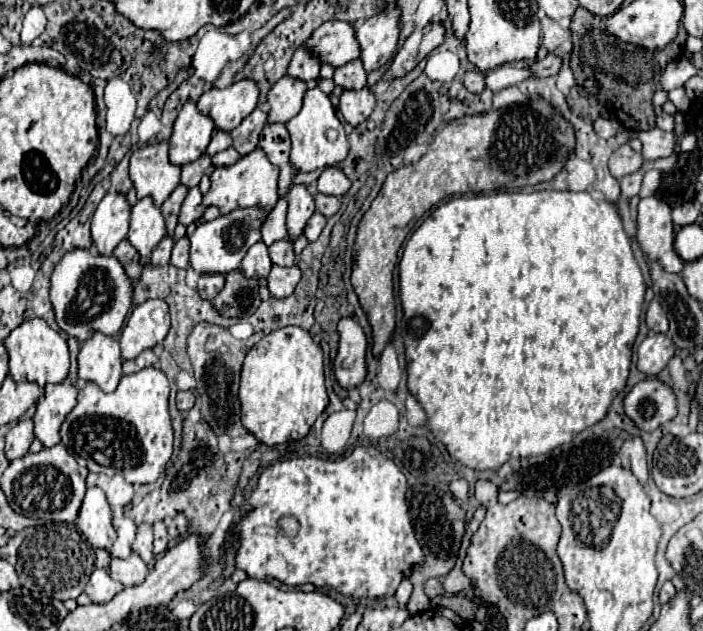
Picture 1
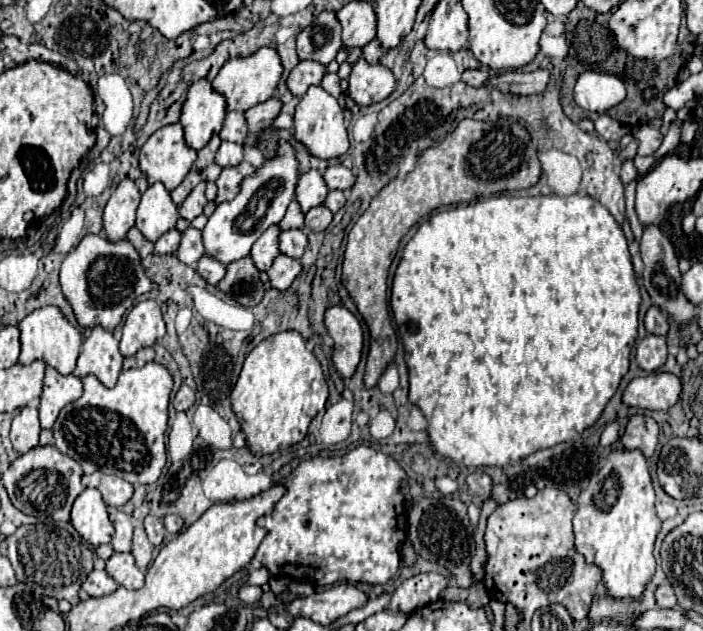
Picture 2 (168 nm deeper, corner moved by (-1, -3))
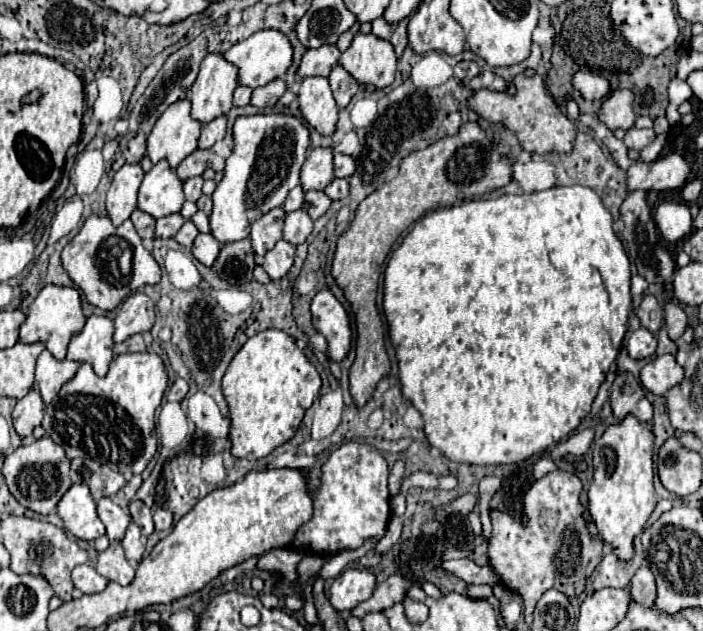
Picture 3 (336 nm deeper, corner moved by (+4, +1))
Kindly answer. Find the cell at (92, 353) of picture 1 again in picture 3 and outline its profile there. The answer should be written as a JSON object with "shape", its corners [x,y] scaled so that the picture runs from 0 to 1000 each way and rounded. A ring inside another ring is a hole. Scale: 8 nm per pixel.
{"shape":[[[135,498],[124,504],[115,529],[98,542],[95,571],[127,574],[138,596],[149,596],[161,571],[161,510]]]}

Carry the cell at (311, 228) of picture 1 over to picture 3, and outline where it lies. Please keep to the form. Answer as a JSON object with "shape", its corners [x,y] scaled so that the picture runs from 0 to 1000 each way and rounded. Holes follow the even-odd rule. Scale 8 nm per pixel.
{"shape":[[[442,301],[434,307],[434,323],[431,323],[431,333],[440,339],[442,349],[451,349],[457,345],[471,326],[471,317],[462,311],[462,304],[451,304],[451,301]]]}

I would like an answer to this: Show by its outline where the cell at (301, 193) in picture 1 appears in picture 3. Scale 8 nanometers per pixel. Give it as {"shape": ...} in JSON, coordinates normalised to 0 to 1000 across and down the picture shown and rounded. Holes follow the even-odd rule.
{"shape":[[[451,235],[437,244],[434,260],[428,263],[428,295],[440,301],[462,301],[474,285],[474,238]]]}

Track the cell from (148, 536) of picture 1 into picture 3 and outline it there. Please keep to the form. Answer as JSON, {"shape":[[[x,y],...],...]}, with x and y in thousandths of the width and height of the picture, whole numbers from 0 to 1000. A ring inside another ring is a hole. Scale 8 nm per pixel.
{"shape":[[[192,827],[183,830],[181,846],[178,846],[178,853],[172,856],[172,862],[175,862],[175,868],[178,868],[178,881],[181,881],[183,894],[186,894],[186,897],[195,897],[195,894],[201,891],[201,884],[203,884],[206,859],[203,859],[201,840],[198,840],[198,834],[195,834]]]}

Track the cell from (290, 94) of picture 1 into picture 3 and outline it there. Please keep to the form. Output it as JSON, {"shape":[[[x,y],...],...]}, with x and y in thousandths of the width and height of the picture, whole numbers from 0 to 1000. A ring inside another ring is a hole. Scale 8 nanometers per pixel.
{"shape":[[[457,73],[457,76],[442,76],[431,86],[431,95],[422,108],[425,124],[437,120],[468,120],[471,108],[479,105],[482,95],[482,79],[477,73]]]}

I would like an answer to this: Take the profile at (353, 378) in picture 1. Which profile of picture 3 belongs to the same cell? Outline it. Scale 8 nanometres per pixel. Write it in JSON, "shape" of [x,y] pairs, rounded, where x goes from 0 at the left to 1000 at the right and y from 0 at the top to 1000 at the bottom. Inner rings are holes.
{"shape":[[[459,456],[442,479],[442,498],[445,498],[445,517],[451,526],[457,526],[465,542],[465,561],[471,571],[485,574],[499,552],[499,510],[485,485],[485,479],[468,463],[468,456]]]}

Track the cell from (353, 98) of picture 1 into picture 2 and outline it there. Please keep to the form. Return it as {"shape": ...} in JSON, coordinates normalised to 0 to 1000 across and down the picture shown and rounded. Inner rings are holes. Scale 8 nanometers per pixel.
{"shape":[[[518,92],[501,101],[498,117],[498,152],[512,168],[526,168],[552,155],[563,136],[563,124],[555,108],[538,101],[526,101]]]}

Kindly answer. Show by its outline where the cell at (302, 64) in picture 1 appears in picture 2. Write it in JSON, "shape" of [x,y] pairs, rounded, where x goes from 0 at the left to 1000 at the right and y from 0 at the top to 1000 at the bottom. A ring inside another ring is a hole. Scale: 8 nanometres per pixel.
{"shape":[[[455,19],[441,41],[424,54],[421,82],[427,95],[450,95],[469,101],[484,79],[484,35],[478,19]]]}

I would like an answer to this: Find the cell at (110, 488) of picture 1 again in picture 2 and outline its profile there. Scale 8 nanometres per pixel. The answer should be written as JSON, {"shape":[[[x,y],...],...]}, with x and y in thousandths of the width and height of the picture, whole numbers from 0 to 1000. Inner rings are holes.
{"shape":[[[148,751],[142,758],[142,767],[139,767],[139,777],[145,780],[145,789],[154,802],[176,802],[185,789],[188,789],[188,767],[185,764],[176,764],[174,758],[165,758],[165,754],[156,754],[156,751]]]}

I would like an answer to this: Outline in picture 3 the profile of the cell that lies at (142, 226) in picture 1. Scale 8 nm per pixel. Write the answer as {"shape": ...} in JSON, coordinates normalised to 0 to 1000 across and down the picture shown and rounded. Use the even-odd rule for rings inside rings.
{"shape":[[[238,257],[220,260],[201,288],[195,330],[223,349],[255,336],[260,320],[260,288],[238,263]]]}

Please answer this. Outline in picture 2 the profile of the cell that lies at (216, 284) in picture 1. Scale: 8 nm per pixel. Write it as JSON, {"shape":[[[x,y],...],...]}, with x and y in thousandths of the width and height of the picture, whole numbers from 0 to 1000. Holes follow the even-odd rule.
{"shape":[[[290,403],[284,412],[282,412],[282,422],[279,422],[282,434],[299,447],[302,453],[307,453],[316,441],[319,441],[319,431],[321,431],[321,422],[316,415],[307,415],[307,409],[296,409],[296,403]]]}

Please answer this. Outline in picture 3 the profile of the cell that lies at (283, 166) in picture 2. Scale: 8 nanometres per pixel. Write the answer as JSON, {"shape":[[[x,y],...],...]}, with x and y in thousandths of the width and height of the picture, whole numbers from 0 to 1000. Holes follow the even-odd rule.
{"shape":[[[408,181],[337,187],[331,216],[334,235],[323,250],[320,279],[303,304],[303,336],[297,342],[300,371],[314,387],[354,377],[357,355],[405,320],[411,301],[425,292],[425,269],[440,235],[440,203],[431,190]]]}

